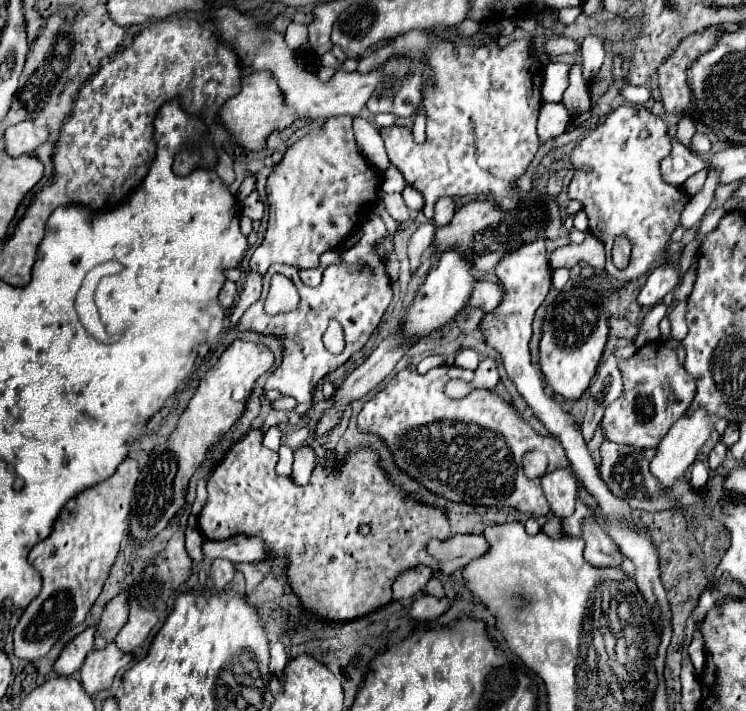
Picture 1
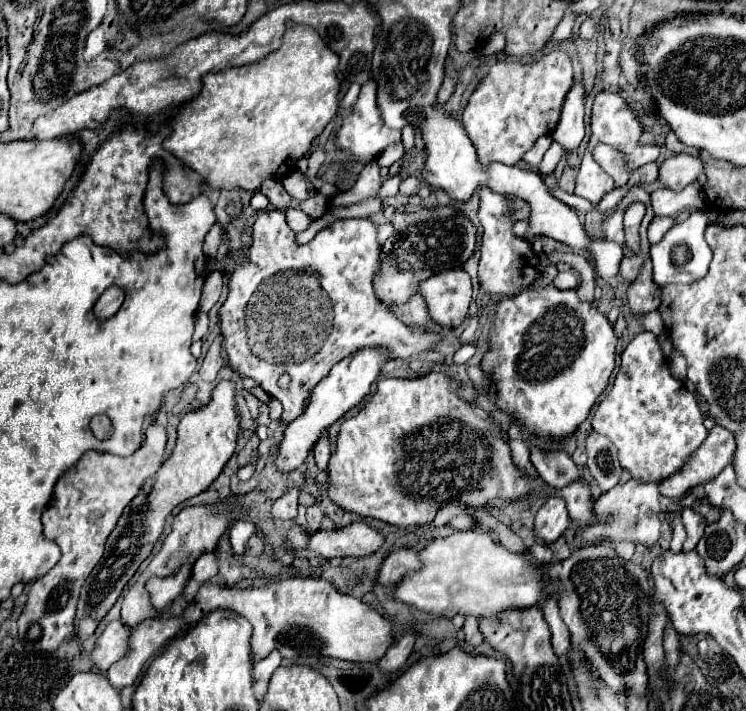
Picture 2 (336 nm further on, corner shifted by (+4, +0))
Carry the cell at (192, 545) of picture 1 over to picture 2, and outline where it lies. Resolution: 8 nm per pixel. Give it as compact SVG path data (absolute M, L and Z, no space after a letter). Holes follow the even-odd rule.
M205 552L193 566L193 580L207 582L217 574L217 558L213 552Z

